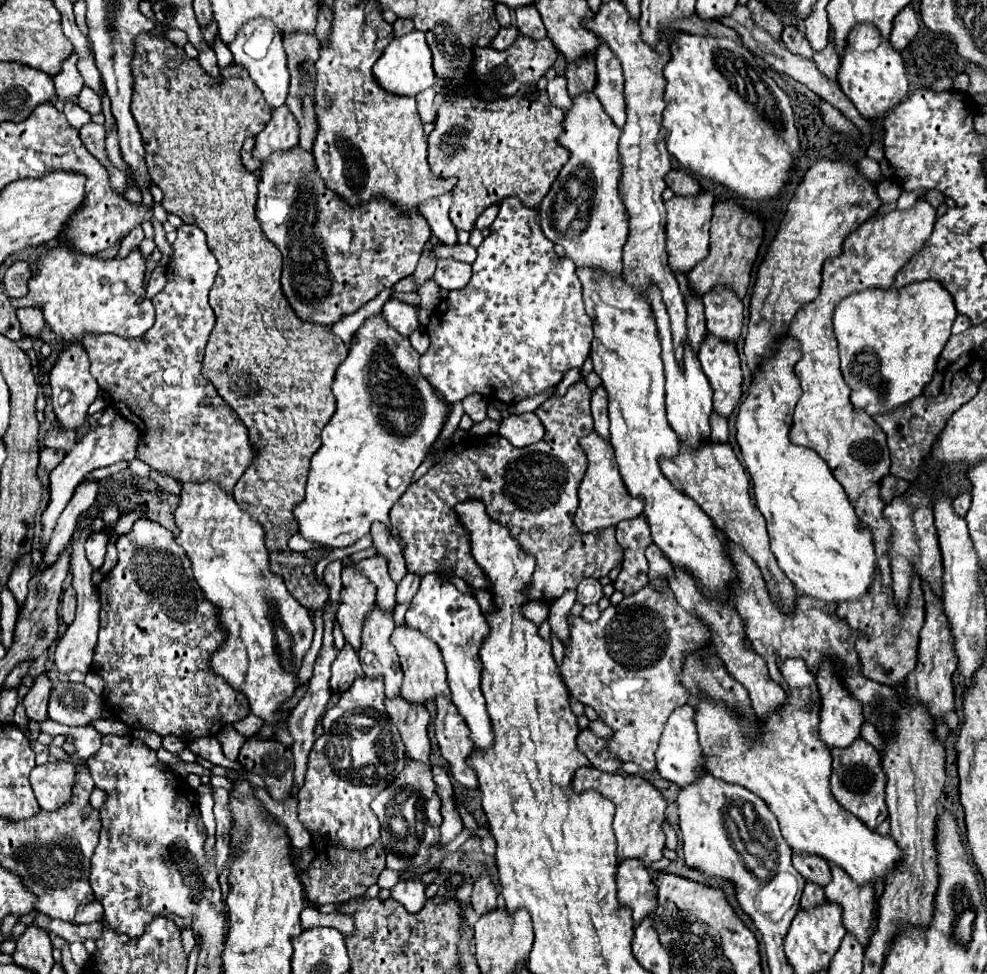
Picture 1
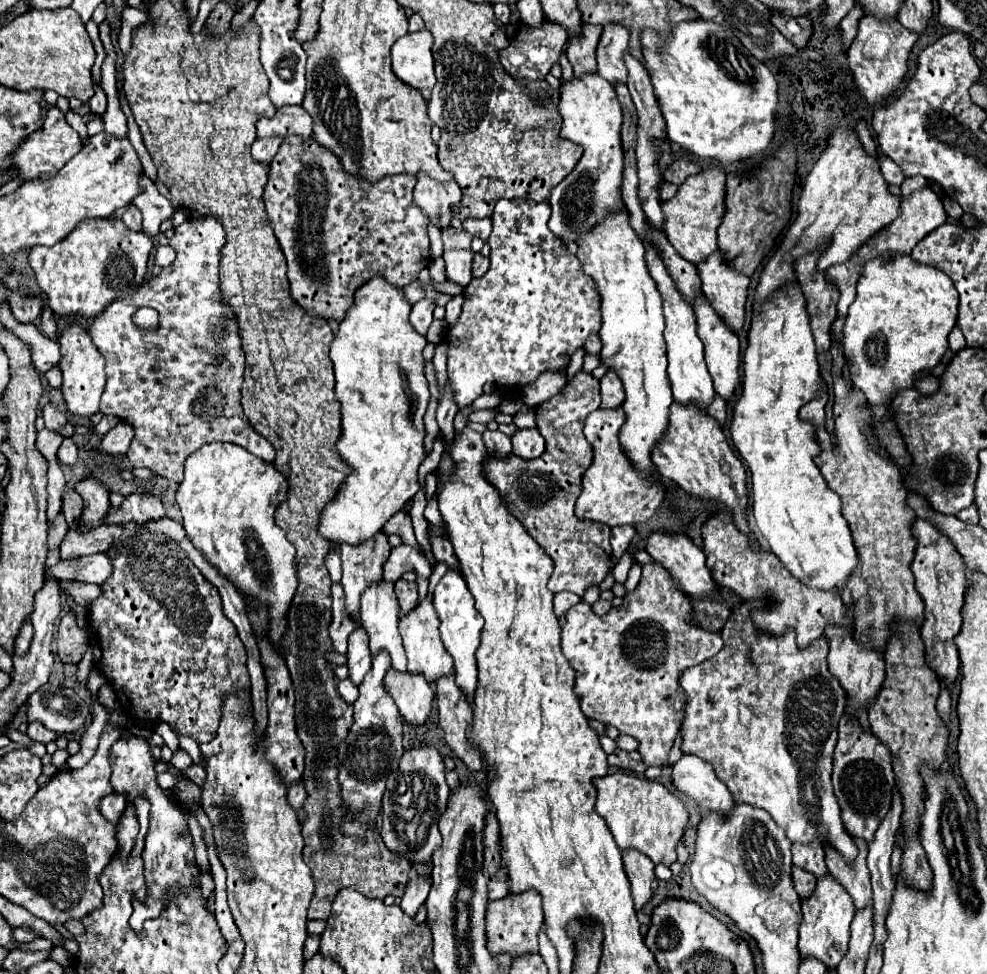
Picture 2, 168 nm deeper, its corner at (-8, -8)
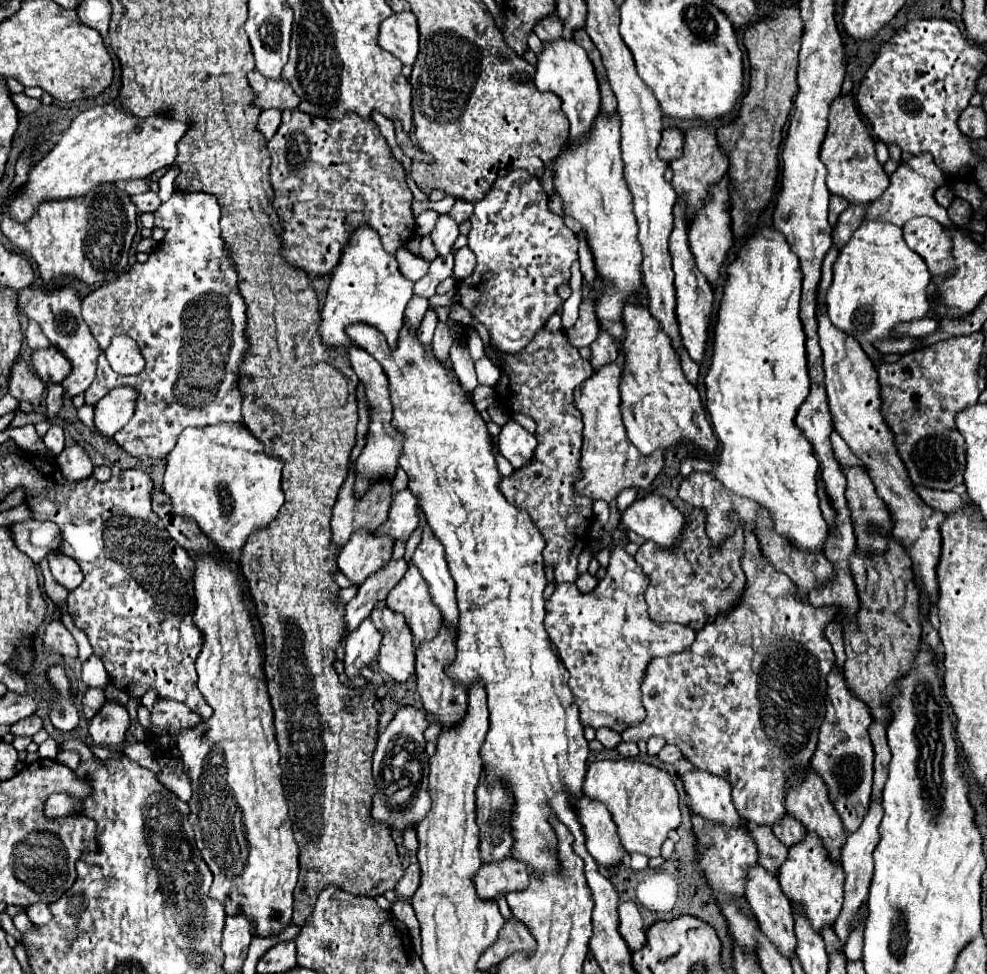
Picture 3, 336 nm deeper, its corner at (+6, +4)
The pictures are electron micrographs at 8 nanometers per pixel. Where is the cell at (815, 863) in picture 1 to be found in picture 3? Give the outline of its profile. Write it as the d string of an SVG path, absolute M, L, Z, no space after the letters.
M786 815L786 817L782 817L778 823L774 823L774 825L772 825L772 831L774 831L774 835L776 835L786 847L796 845L796 843L802 841L804 835L806 835L806 827L802 827L802 823L798 823L798 821L796 821L794 817L790 817L790 815Z

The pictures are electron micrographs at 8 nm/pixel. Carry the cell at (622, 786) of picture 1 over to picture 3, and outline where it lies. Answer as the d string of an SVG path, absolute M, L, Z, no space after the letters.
M638 759L620 761L594 761L588 765L582 791L590 799L598 799L608 807L618 827L620 843L628 853L642 853L646 857L658 857L662 843L672 829L680 827L678 791L672 777L654 765Z

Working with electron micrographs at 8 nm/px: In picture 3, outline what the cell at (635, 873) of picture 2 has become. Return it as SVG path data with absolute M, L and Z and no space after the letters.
M584 795L574 799L574 803L574 811L586 835L586 849L596 859L596 863L600 863L602 867L620 863L626 851L620 847L620 837L610 811L606 811L602 803L586 799Z

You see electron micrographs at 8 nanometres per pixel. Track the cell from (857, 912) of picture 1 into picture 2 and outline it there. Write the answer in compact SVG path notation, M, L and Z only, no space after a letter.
M856 839L860 855L856 857L854 865L848 865L838 851L832 847L826 849L826 865L830 875L846 887L848 895L854 899L854 907L860 911L872 903L872 883L870 883L870 871L866 867L866 853L868 843L864 839Z

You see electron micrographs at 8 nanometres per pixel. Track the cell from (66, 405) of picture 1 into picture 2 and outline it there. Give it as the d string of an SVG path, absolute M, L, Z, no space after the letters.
M70 325L62 337L60 337L60 369L62 369L62 395L64 395L64 403L68 407L68 411L72 415L78 417L92 417L94 413L100 411L100 395L104 391L104 383L106 383L106 375L104 375L104 357L100 355L100 351L92 345L90 335L78 327L78 325Z

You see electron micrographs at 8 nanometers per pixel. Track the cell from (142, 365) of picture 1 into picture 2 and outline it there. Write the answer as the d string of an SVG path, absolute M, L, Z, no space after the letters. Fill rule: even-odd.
M214 217L190 219L174 229L170 247L176 249L176 259L160 275L144 283L134 295L114 301L90 327L90 337L96 349L106 359L106 387L102 393L100 411L104 415L116 415L130 423L136 431L136 439L128 449L128 461L132 467L148 467L160 477L174 483L182 481L184 461L196 449L214 441L228 441L244 447L264 463L274 461L274 447L262 435L258 435L242 413L240 387L244 373L244 353L240 347L238 325L230 307L220 297L218 261L220 247L226 241L222 225ZM138 307L152 307L160 313L158 329L142 331L134 327L132 315Z

